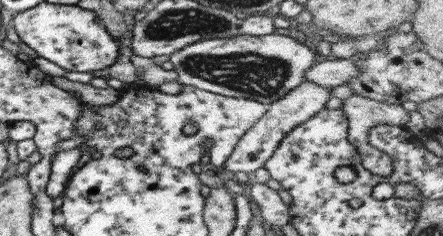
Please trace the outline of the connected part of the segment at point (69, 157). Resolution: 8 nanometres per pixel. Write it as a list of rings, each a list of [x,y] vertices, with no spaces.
[[[75,147],[70,150],[61,149],[60,151],[57,151],[57,154],[53,155],[50,164],[50,179],[45,187],[47,196],[54,199],[64,192],[66,189],[65,181],[67,180],[67,176],[69,176],[69,173],[71,172],[71,168],[79,162],[82,154],[82,150]]]

